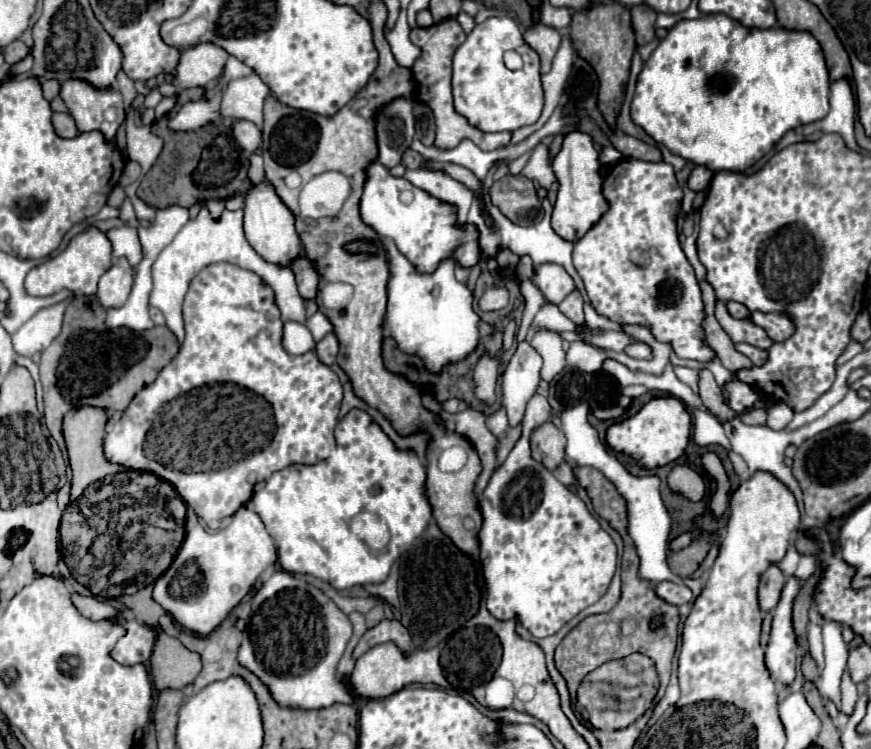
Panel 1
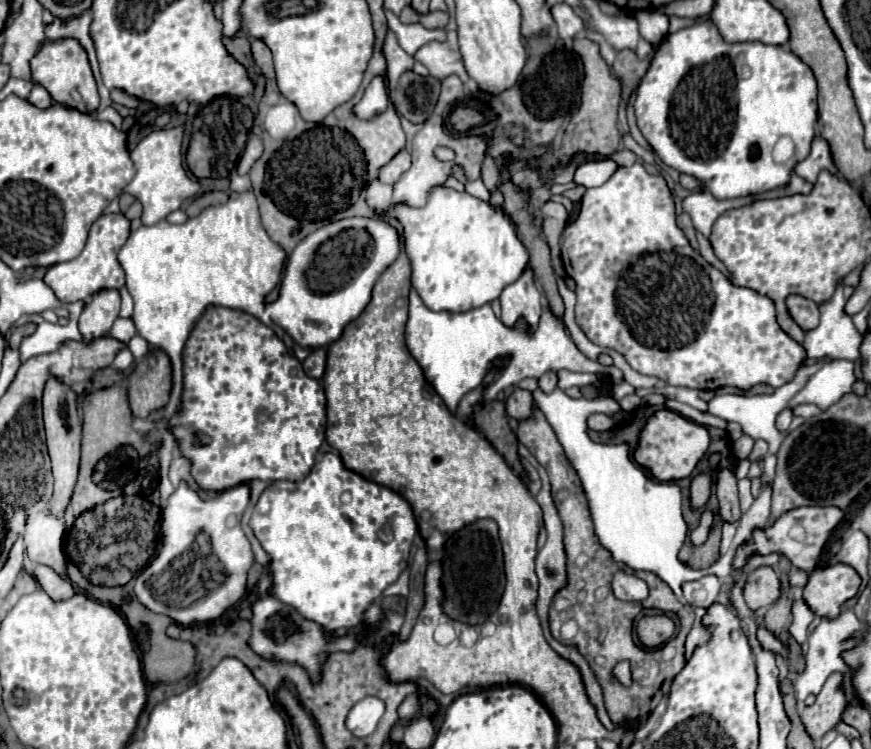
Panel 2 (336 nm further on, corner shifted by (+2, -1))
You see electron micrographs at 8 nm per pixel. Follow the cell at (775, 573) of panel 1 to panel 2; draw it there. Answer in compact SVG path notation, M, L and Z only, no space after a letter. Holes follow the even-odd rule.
M760 566L746 578L744 600L750 610L770 606L780 596L780 580L770 566Z

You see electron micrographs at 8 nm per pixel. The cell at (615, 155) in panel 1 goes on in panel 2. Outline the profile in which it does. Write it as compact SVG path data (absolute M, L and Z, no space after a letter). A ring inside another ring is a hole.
M436 186L430 192L426 206L410 208L406 204L394 204L388 214L396 216L404 226L404 248L412 262L412 286L430 310L468 312L470 308L480 308L482 304L496 300L508 284L518 280L528 264L528 252L518 240L512 222L504 216L504 210L478 200L468 192Z

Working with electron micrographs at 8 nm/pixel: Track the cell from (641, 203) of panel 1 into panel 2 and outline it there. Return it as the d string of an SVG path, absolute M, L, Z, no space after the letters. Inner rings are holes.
M634 164L630 168L618 168L608 182L604 182L598 188L588 188L578 216L568 224L568 228L562 234L562 262L570 278L576 282L576 322L582 328L582 332L598 346L612 348L620 352L628 364L638 370L640 374L656 376L670 386L684 386L684 388L696 388L696 390L716 390L722 386L732 386L740 390L750 390L756 384L768 384L768 386L782 386L790 382L796 374L796 370L806 360L806 350L802 344L792 340L776 322L776 308L774 302L768 296L762 296L754 292L752 288L742 288L732 284L720 270L716 270L712 264L708 264L686 240L684 232L676 226L676 214L674 214L674 198L672 192L664 180L662 174L648 174L642 164Z

